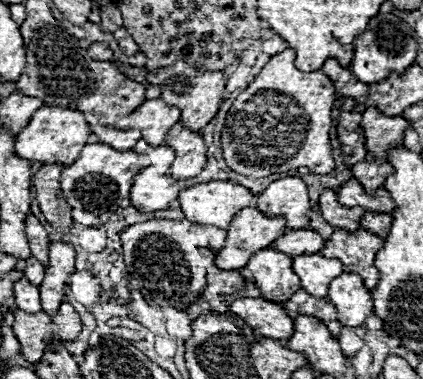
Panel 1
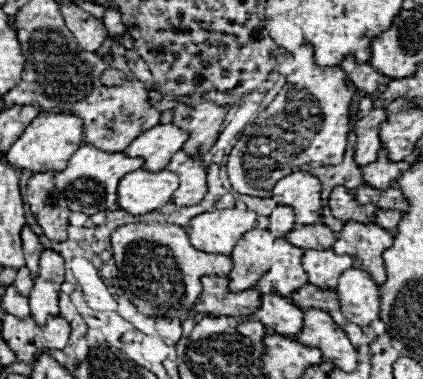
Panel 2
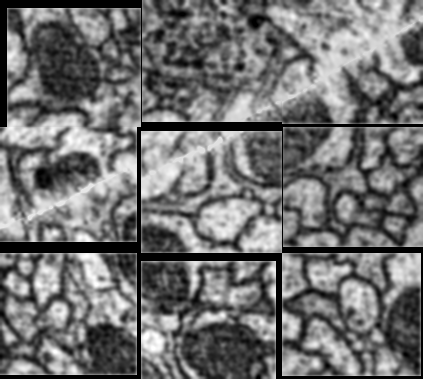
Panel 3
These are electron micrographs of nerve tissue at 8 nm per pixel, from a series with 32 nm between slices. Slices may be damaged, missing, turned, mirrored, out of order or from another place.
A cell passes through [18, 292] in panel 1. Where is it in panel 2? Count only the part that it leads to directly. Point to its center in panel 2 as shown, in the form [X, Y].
[14, 303]

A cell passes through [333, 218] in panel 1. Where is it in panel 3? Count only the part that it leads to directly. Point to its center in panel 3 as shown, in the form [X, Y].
[348, 207]

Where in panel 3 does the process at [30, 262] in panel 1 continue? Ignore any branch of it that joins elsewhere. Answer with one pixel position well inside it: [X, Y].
[26, 263]

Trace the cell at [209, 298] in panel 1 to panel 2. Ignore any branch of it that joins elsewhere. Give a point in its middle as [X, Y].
[217, 300]

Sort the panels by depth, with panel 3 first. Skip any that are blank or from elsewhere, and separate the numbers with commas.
3, 2, 1

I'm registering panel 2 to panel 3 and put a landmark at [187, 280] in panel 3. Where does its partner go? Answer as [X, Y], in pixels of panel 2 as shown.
[187, 288]

